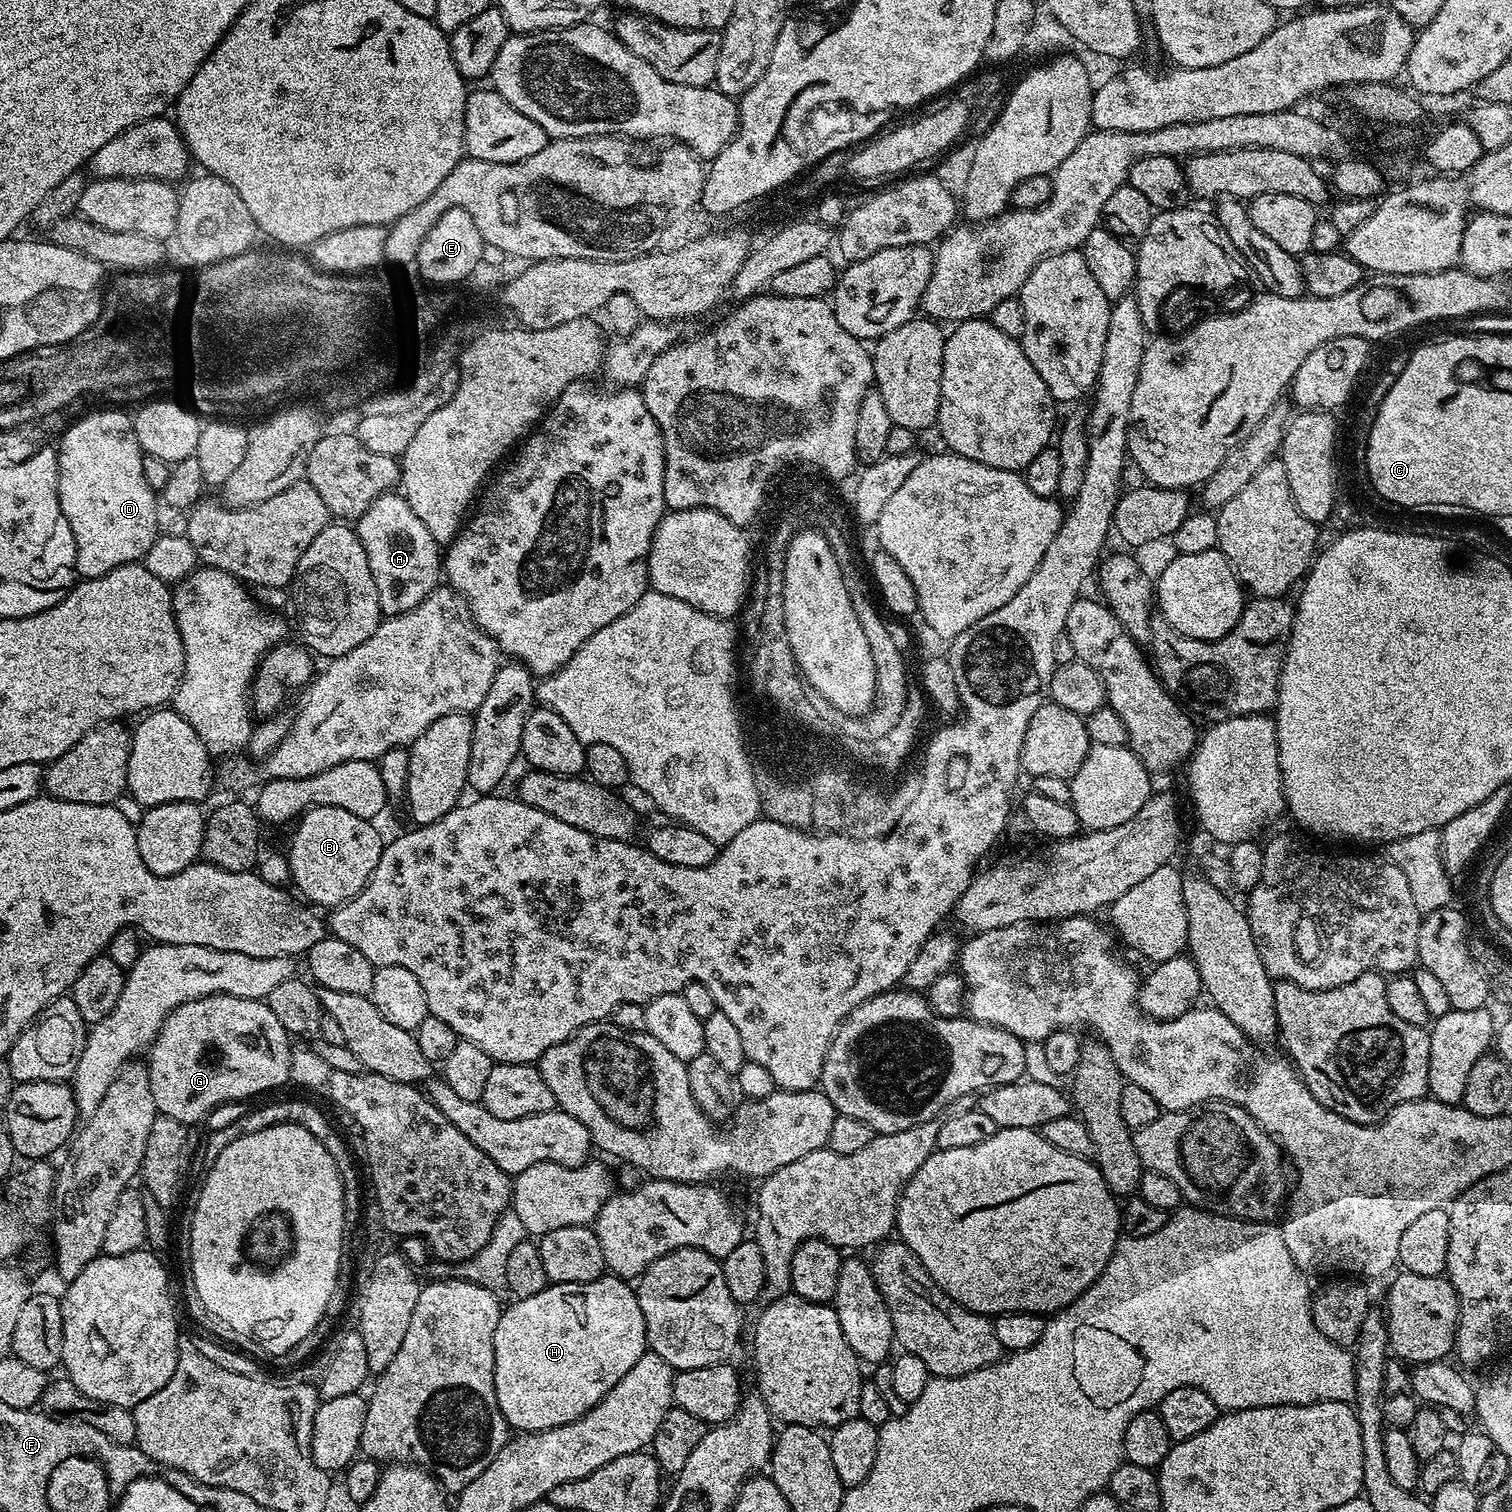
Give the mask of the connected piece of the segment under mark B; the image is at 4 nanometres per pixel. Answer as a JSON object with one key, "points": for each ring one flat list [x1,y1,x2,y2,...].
{"points":[[338,806,310,807,299,817,286,855,295,891,304,895,309,905,331,910,350,902,363,890,386,843,374,825,372,820,363,820]]}

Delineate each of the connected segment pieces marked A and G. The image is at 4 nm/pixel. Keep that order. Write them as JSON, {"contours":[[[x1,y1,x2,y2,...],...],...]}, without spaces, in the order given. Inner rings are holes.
{"contours":[[[385,494,379,496,370,506,370,510,366,510,366,514,362,514,359,520,355,521,354,529,366,552,366,558,369,559,370,574,373,575,374,583,378,588,378,602,381,613,385,617,401,616,414,610,441,583,441,545,437,544,430,534,430,530,426,530,426,526,422,526,418,514,414,514,414,510,410,510,403,495]],[[203,996,178,1006,165,1018,156,1041,150,1045,152,1060,147,1061,148,1077,157,1113,195,1126,211,1108,216,1108,219,1104,244,1100,247,1096,256,1096,259,1092,287,1085,294,1051,293,1045,288,1043,288,1032,264,1000,237,996]]]}

